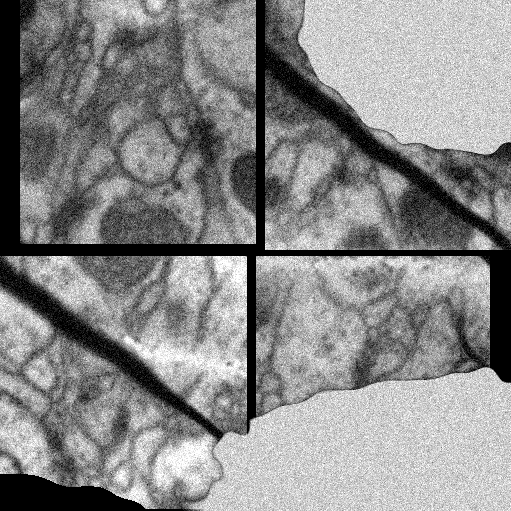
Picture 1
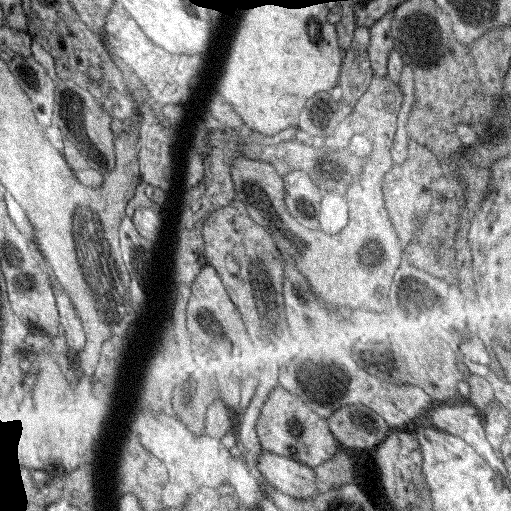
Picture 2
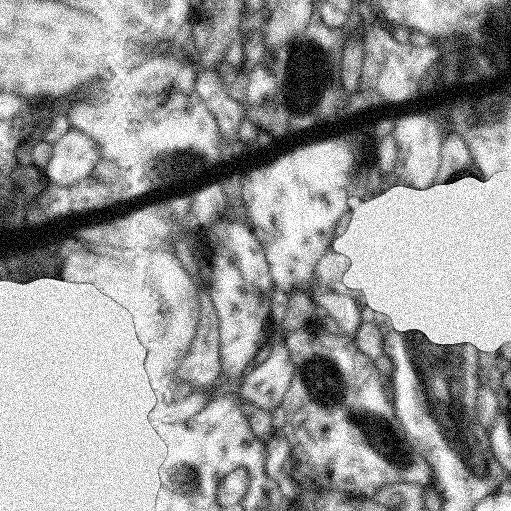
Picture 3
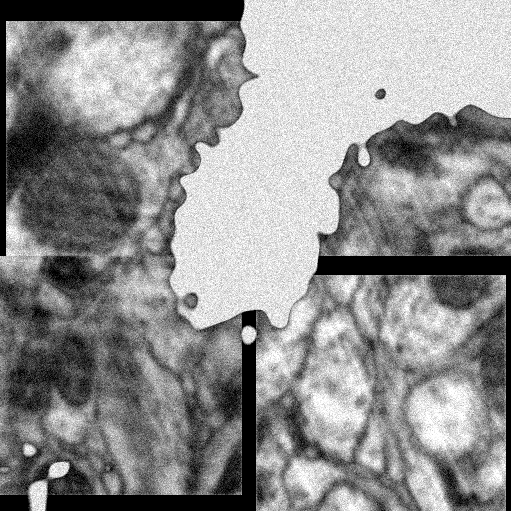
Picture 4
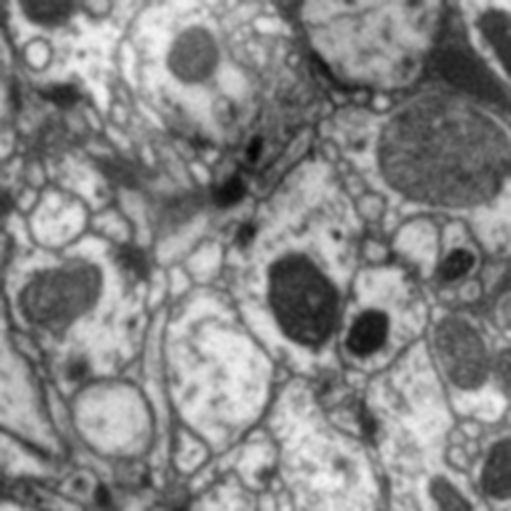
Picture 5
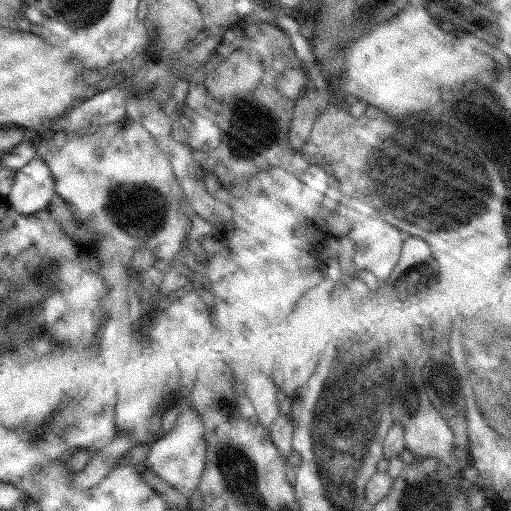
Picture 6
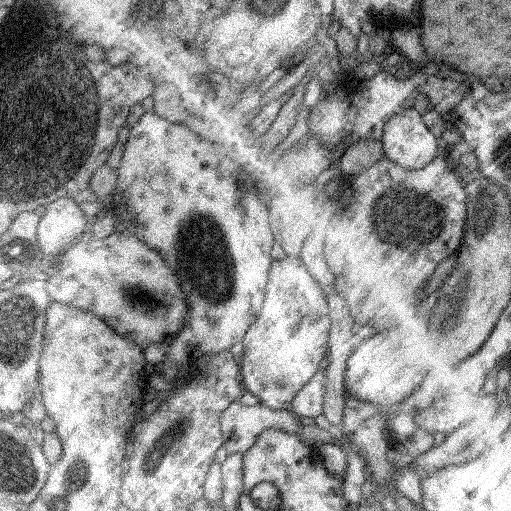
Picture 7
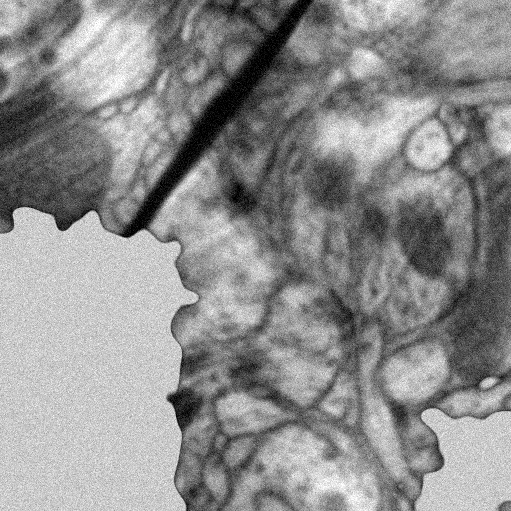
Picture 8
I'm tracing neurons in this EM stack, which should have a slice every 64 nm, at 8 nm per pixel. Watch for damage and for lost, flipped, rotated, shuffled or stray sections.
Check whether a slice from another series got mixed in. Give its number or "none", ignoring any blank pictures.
2

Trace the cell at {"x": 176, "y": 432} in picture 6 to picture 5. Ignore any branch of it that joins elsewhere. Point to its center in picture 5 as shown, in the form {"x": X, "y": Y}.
{"x": 256, "y": 460}

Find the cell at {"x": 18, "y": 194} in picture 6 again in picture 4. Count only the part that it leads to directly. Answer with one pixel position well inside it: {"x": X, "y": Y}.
{"x": 486, "y": 205}

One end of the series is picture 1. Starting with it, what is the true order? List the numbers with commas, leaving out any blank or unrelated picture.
1, 5, 7, 4, 8, 3, 6

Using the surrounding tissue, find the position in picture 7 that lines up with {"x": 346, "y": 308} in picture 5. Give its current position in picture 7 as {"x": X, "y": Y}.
{"x": 160, "y": 266}

